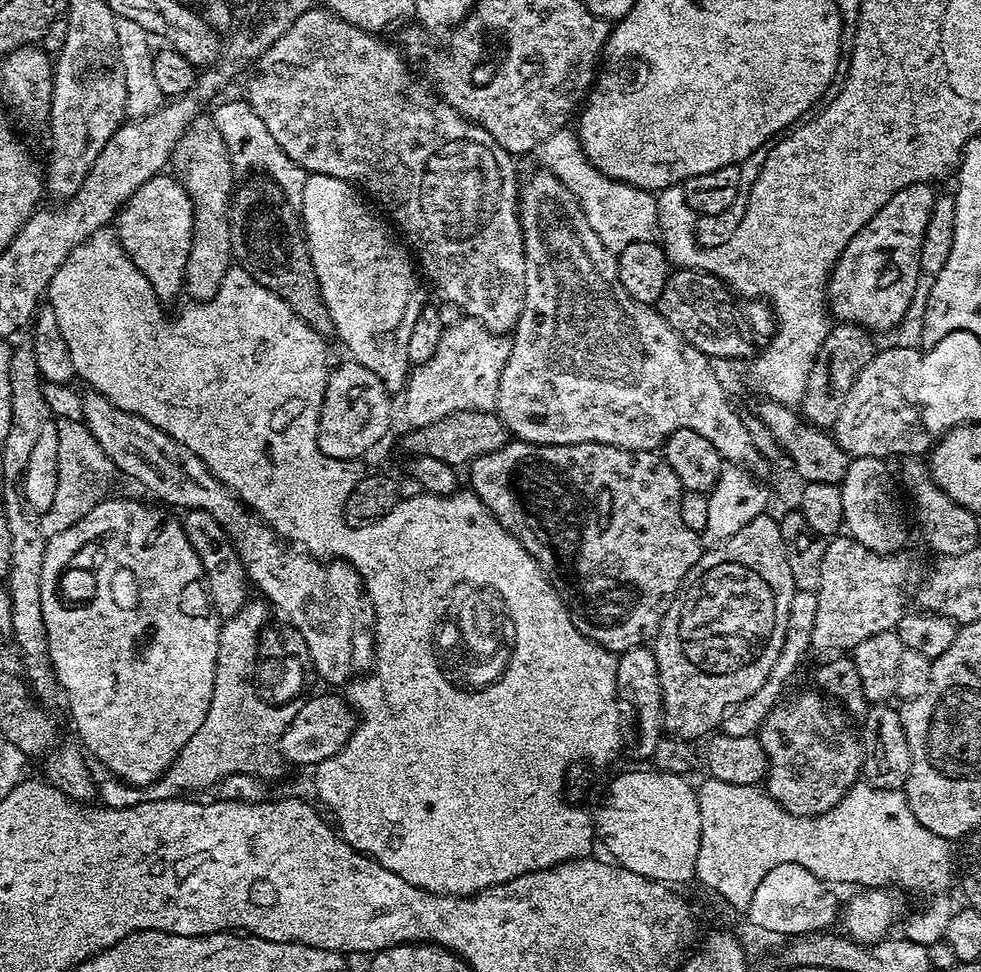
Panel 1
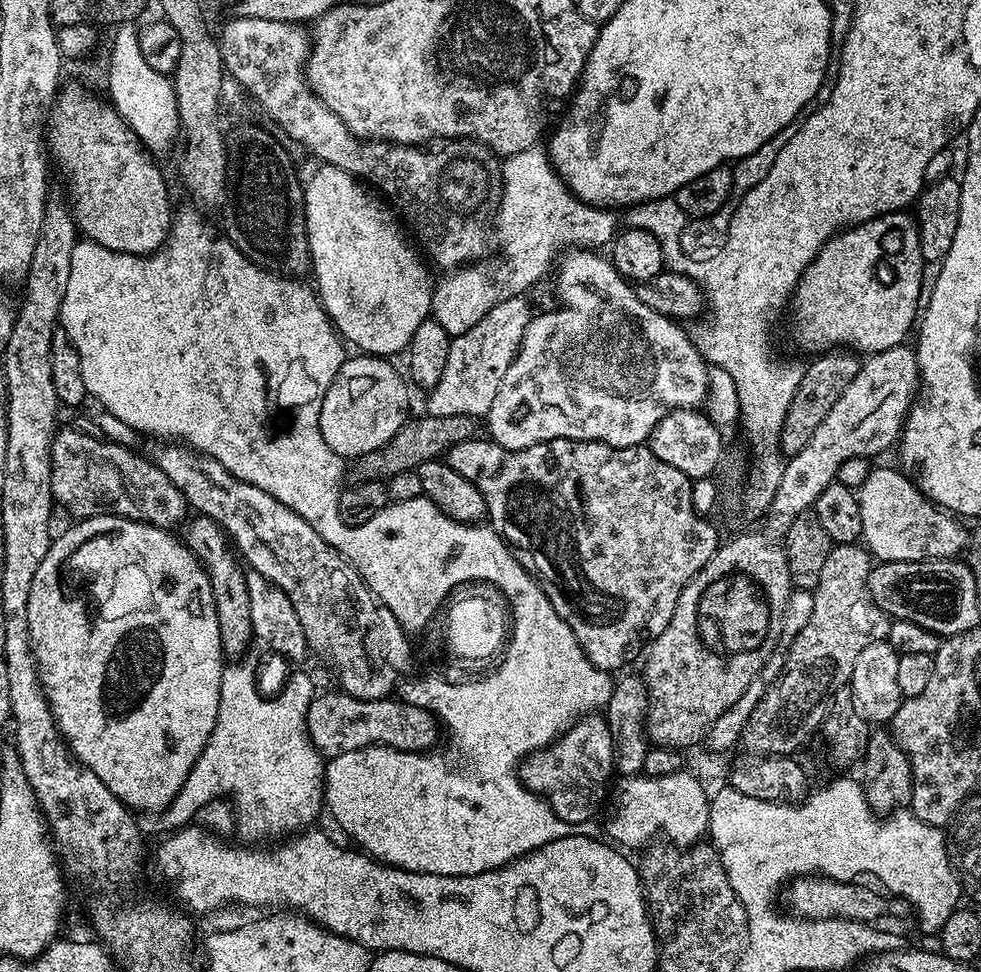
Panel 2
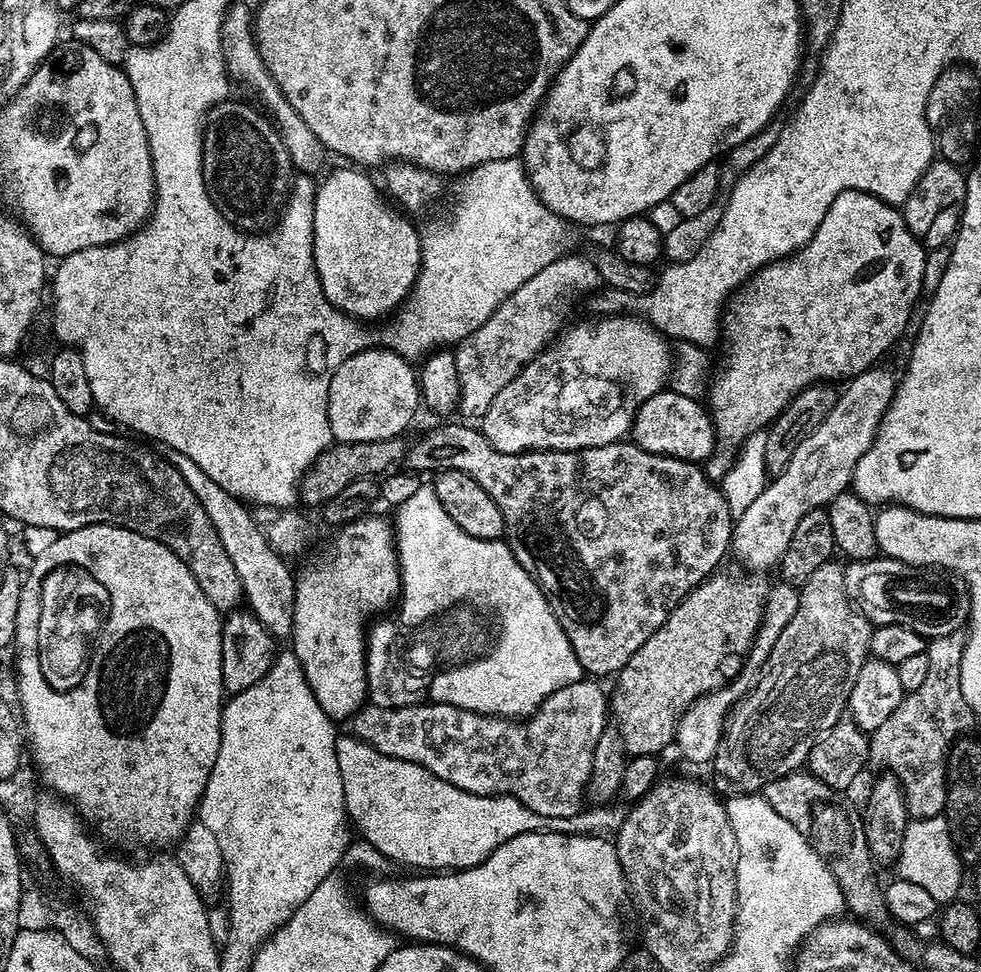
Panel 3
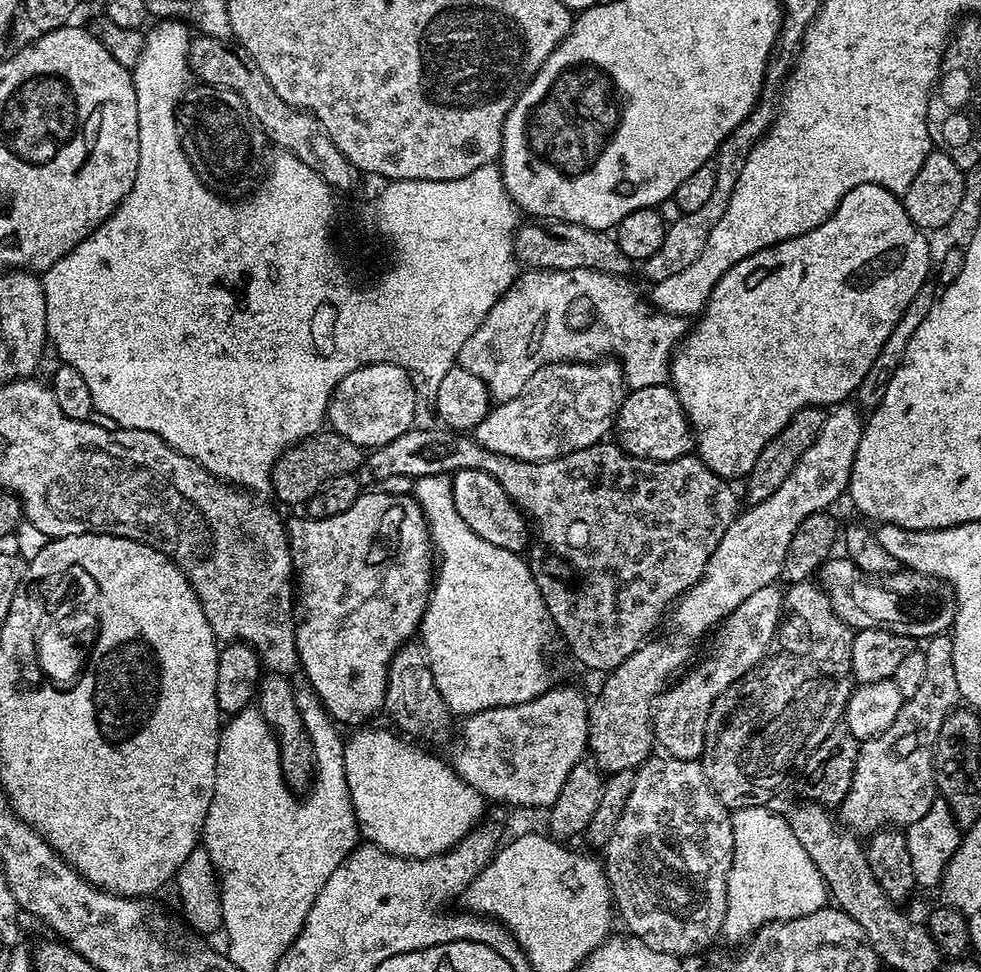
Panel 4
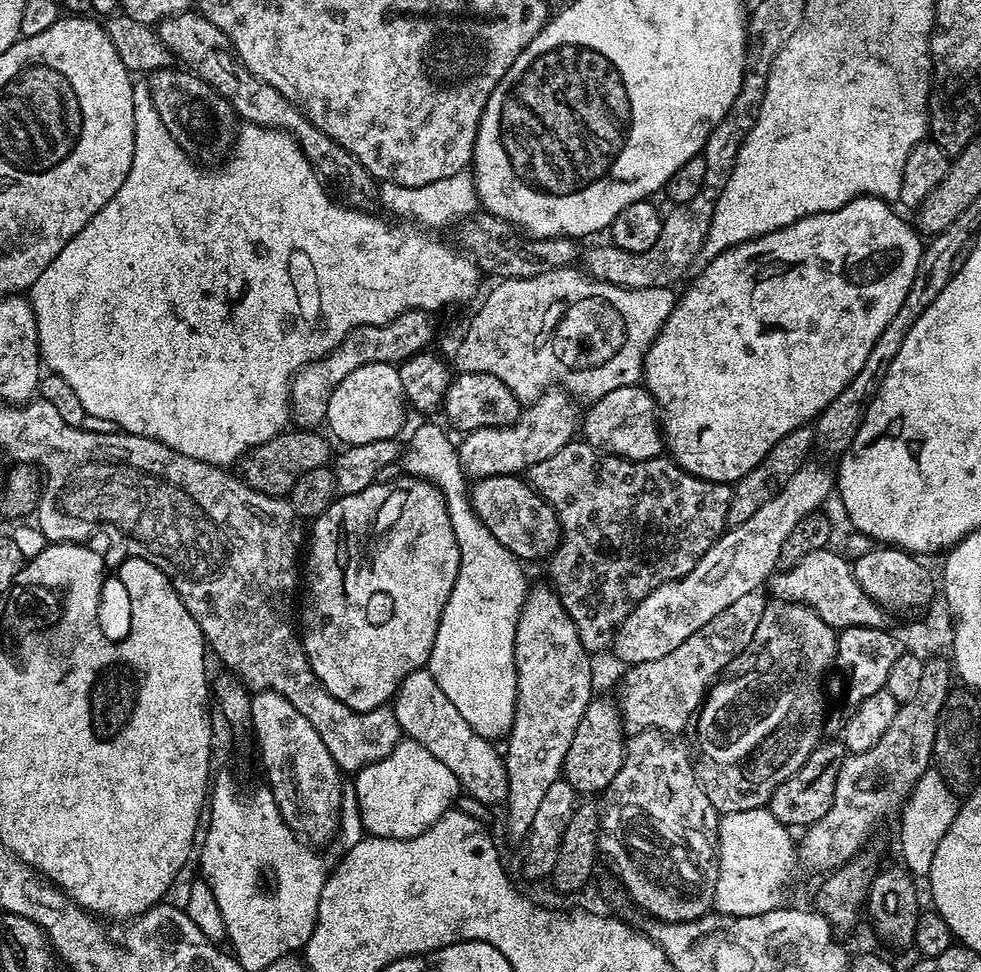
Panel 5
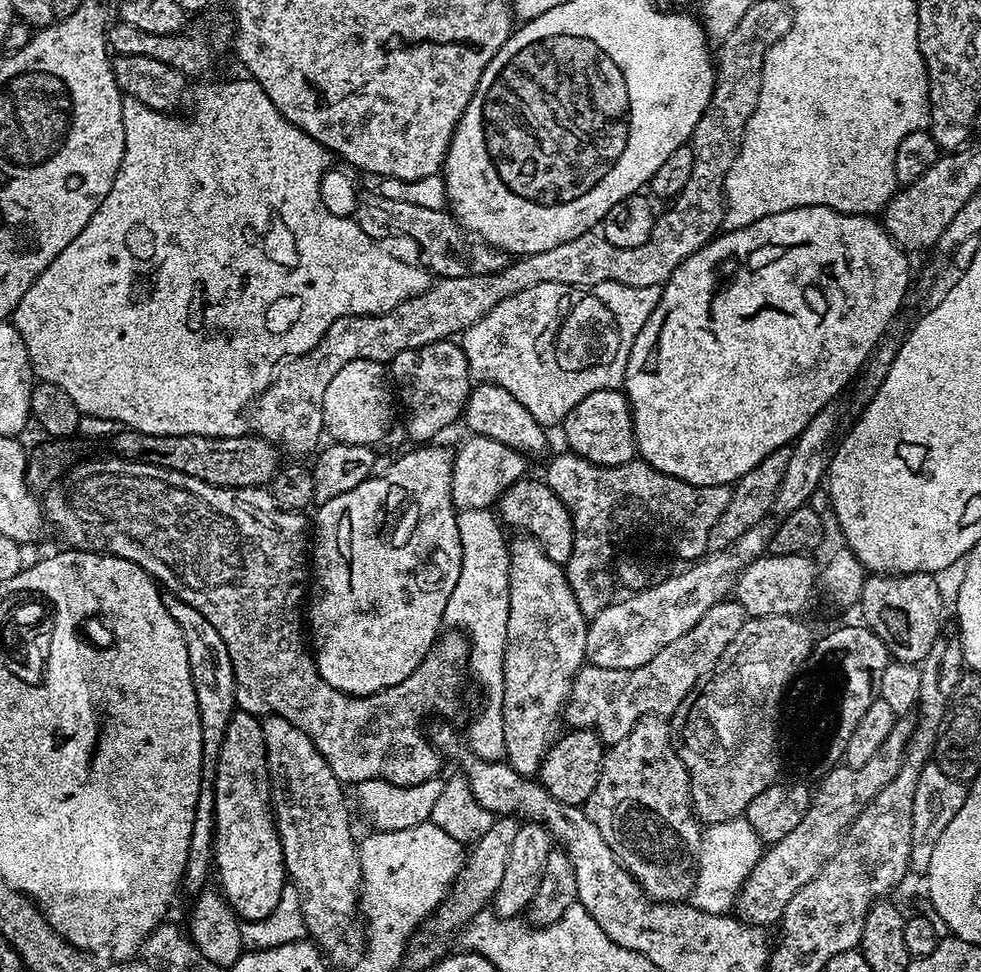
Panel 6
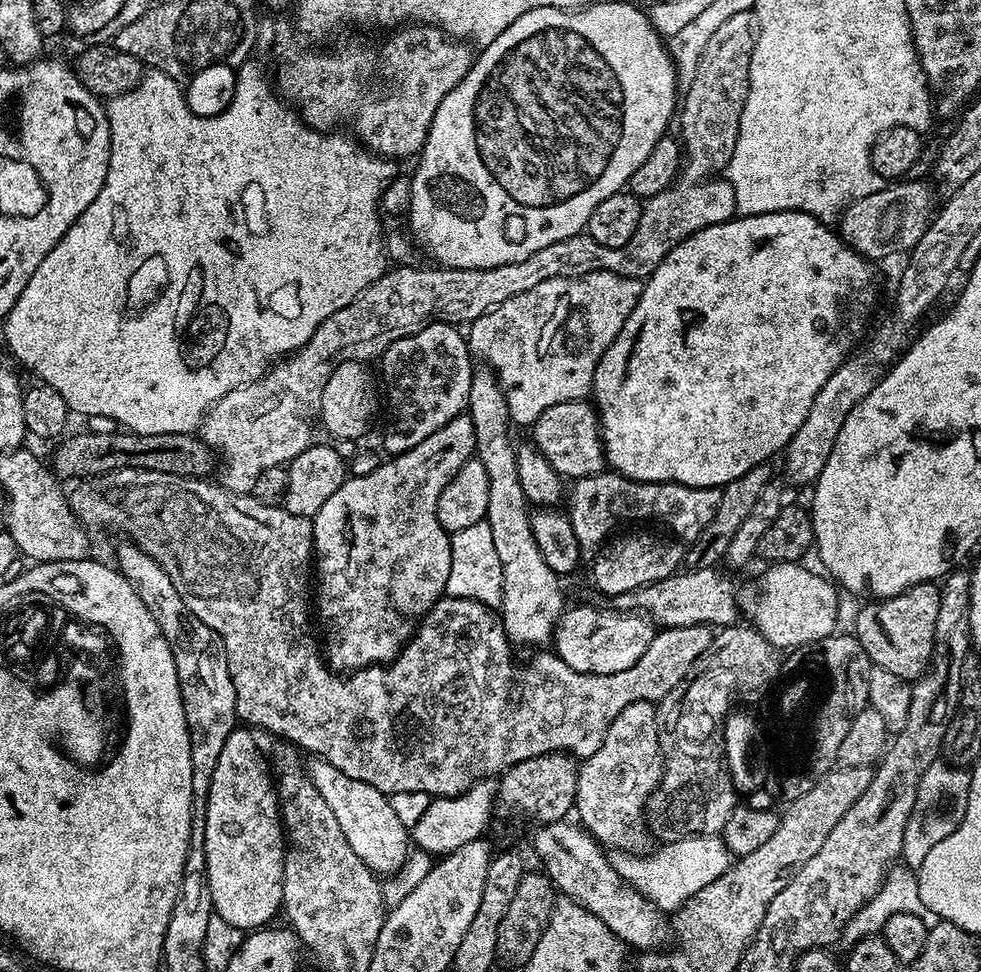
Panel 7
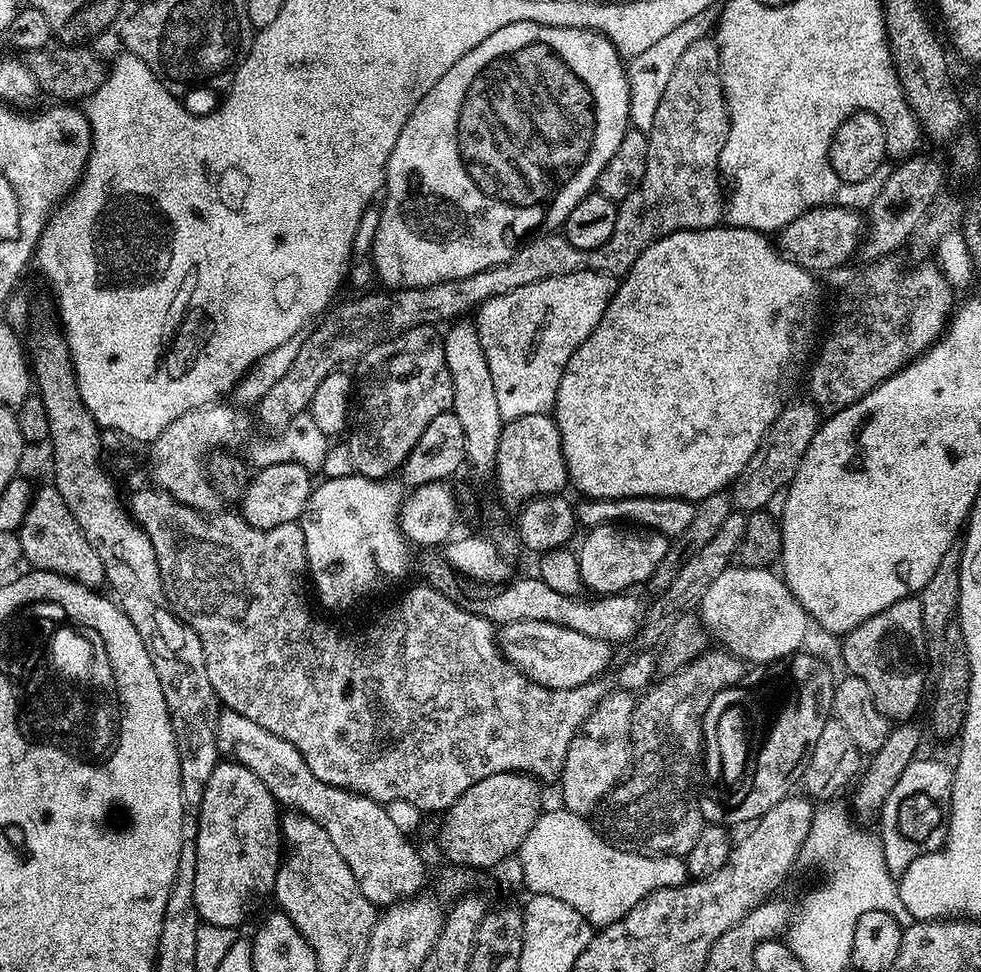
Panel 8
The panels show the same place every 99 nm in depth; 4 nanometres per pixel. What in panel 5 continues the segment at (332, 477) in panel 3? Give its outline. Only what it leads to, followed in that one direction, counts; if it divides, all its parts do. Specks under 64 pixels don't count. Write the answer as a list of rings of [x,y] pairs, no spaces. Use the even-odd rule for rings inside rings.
[[[285,430],[280,432],[270,442],[252,449],[243,457],[244,473],[242,479],[254,490],[267,496],[287,497],[296,489],[296,484],[310,470],[318,470],[329,463],[333,455],[332,448],[319,435],[316,430]],[[332,452],[332,453],[331,453]],[[328,455],[329,460],[328,460]]]

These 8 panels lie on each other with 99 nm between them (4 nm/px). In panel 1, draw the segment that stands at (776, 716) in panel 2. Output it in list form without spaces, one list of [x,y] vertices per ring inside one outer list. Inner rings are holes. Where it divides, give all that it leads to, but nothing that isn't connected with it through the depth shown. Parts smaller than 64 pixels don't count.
[[[847,534],[837,535],[828,540],[826,554],[822,558],[822,582],[816,588],[818,598],[818,618],[814,622],[812,635],[812,648],[832,654],[837,650],[851,650],[866,638],[874,634],[891,632],[896,623],[902,619],[906,611],[904,603],[910,600],[908,583],[912,580],[912,564],[904,554],[885,554],[882,552],[869,552]]]

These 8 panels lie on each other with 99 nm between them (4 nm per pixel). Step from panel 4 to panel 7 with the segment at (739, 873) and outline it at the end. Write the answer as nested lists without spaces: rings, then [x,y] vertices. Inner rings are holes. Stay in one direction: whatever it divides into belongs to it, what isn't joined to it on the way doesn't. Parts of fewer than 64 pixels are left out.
[[[719,835],[682,836],[661,843],[657,852],[613,851],[610,861],[624,882],[638,894],[645,896],[661,912],[671,914],[704,886],[710,886],[730,866],[730,853]]]

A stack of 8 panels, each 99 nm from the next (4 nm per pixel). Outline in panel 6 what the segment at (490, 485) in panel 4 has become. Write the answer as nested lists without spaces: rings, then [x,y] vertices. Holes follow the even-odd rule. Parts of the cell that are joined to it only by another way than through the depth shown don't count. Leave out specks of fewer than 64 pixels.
[[[525,476],[503,492],[496,508],[501,521],[507,527],[525,530],[542,546],[543,552],[551,561],[561,566],[567,565],[574,548],[573,520],[561,499],[550,490],[545,481],[532,480],[530,476]]]

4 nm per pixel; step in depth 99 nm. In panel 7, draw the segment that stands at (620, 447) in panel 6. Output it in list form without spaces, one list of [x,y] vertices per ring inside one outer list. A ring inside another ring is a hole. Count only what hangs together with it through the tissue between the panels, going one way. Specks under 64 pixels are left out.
[[[587,399],[558,402],[530,426],[531,443],[565,481],[575,482],[605,471],[604,441],[600,439],[600,417]]]

